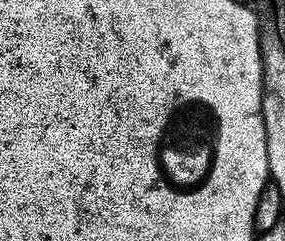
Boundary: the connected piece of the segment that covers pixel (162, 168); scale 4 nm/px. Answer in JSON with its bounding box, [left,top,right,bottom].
[156,97,220,197]

